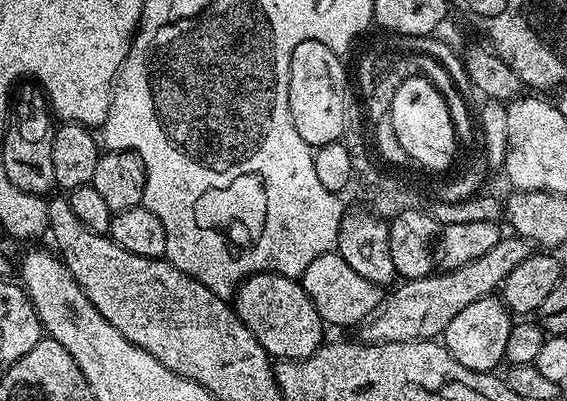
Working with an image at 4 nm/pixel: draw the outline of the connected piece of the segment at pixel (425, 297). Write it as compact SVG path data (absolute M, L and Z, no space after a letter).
M504 236L501 237L498 244L494 244L494 248L490 248L490 252L486 252L486 256L478 256L478 260L470 260L470 264L462 264L453 270L445 269L444 274L433 272L424 278L410 278L401 281L399 283L401 286L389 298L387 295L381 301L380 309L359 327L359 337L367 343L401 342L402 340L422 340L423 338L439 339L443 335L444 329L450 324L450 320L454 320L454 316L458 316L458 312L462 312L462 308L474 304L474 300L482 300L493 292L499 291L503 287L506 276L510 276L510 272L514 268L518 268L518 264L522 264L522 260L526 260L529 253L529 243L524 239Z

